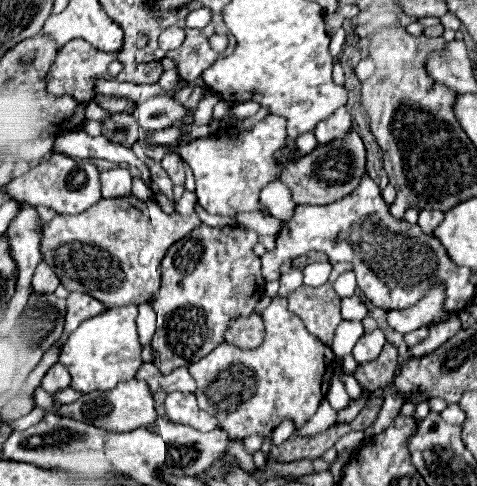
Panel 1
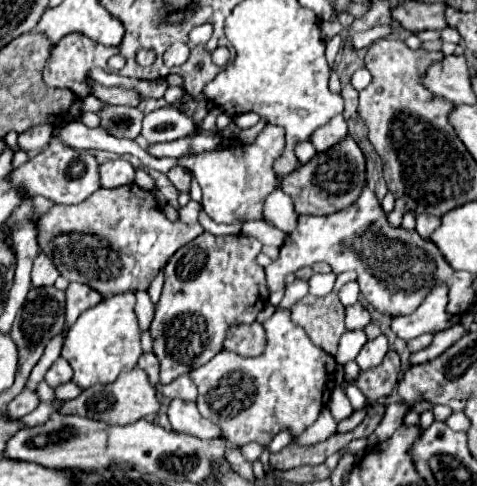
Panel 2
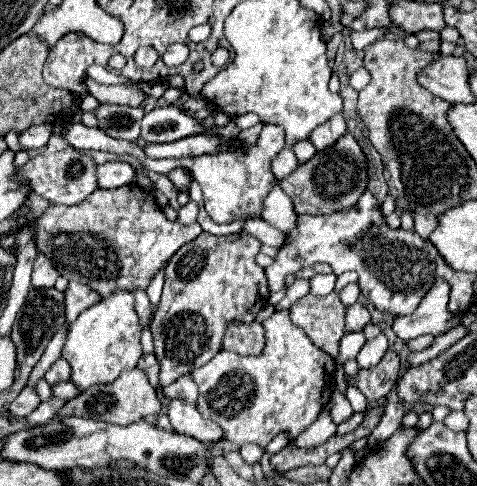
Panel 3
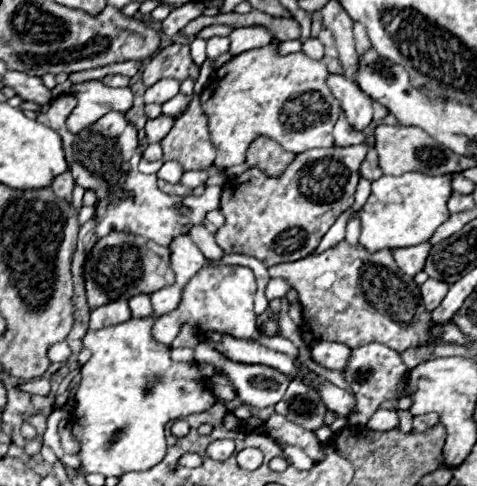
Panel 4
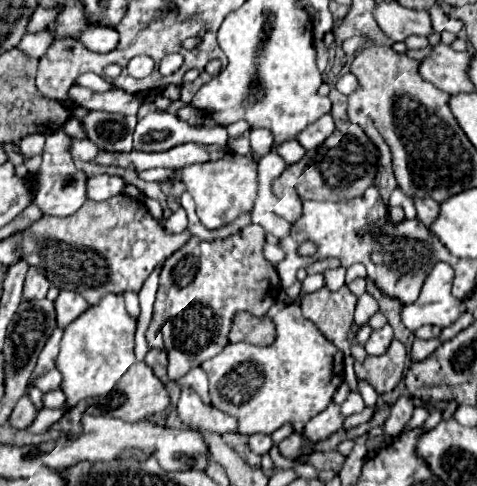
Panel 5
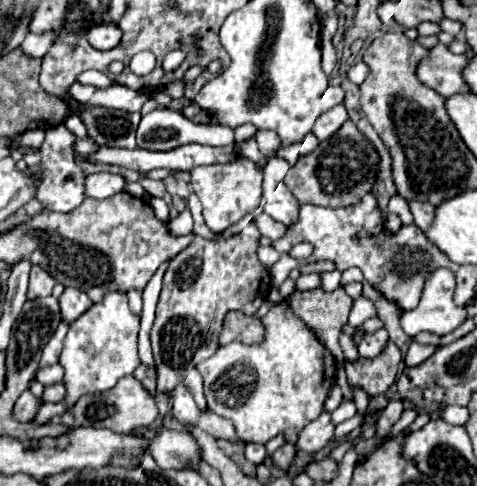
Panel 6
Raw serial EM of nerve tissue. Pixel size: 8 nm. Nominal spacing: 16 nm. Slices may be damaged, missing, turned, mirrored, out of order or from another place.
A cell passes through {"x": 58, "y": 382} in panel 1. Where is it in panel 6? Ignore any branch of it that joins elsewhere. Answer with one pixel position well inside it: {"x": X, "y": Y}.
{"x": 54, "y": 374}

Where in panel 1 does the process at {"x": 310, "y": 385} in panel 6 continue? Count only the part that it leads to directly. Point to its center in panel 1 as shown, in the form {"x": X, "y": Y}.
{"x": 291, "y": 375}

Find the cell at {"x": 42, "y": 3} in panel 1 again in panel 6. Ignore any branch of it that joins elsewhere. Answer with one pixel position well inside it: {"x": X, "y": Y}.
{"x": 1, "y": 9}

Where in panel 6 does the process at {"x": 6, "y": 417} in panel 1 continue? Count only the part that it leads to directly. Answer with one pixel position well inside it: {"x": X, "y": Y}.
{"x": 27, "y": 407}

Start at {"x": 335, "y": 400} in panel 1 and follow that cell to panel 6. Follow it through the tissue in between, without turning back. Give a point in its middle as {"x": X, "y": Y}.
{"x": 347, "y": 410}

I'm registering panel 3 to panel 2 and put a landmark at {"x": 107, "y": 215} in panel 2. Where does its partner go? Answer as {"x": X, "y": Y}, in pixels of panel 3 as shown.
{"x": 107, "y": 215}

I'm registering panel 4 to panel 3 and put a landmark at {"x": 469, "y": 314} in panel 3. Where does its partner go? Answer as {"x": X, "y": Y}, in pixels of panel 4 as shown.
{"x": 61, "y": 90}

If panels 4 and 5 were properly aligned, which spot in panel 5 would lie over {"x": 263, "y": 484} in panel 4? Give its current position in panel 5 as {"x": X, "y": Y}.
{"x": 117, "y": 47}

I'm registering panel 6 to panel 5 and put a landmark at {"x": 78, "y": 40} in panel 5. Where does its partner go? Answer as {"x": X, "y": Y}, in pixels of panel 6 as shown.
{"x": 82, "y": 37}

